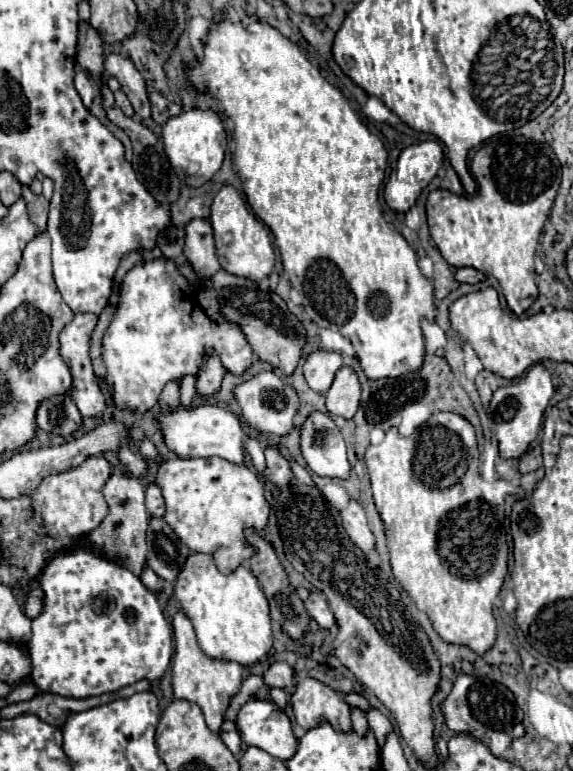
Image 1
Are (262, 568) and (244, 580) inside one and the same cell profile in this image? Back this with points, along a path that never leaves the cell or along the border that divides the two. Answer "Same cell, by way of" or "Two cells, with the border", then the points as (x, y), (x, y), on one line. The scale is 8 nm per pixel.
Two cells, with the border (247, 564), (267, 597), (270, 606), (270, 617), (274, 623)

